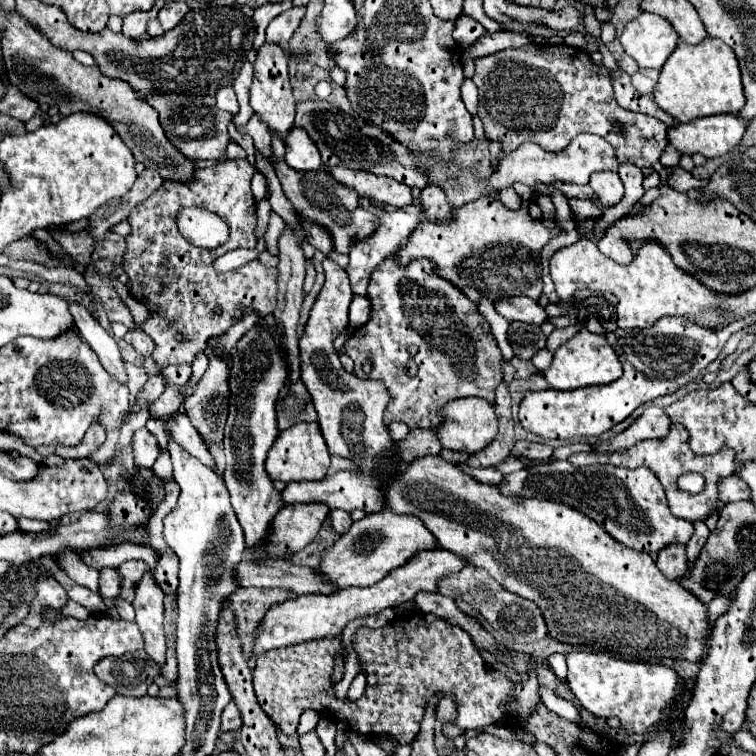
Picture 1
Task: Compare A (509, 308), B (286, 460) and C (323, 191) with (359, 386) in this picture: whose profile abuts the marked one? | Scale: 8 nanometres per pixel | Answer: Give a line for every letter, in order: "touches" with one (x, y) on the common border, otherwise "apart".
A: apart
B: touches (324, 438)
C: touches (325, 229)

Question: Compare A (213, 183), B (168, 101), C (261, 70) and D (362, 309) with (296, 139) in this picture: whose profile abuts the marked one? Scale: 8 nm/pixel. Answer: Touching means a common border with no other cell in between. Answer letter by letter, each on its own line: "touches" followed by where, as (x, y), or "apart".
A: apart
B: apart
C: touches (289, 130)
D: apart

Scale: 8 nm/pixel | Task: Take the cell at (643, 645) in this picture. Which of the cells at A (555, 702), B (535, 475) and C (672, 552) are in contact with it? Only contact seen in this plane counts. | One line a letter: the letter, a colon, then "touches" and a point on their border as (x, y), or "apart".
A: apart
B: touches (581, 513)
C: touches (664, 574)

